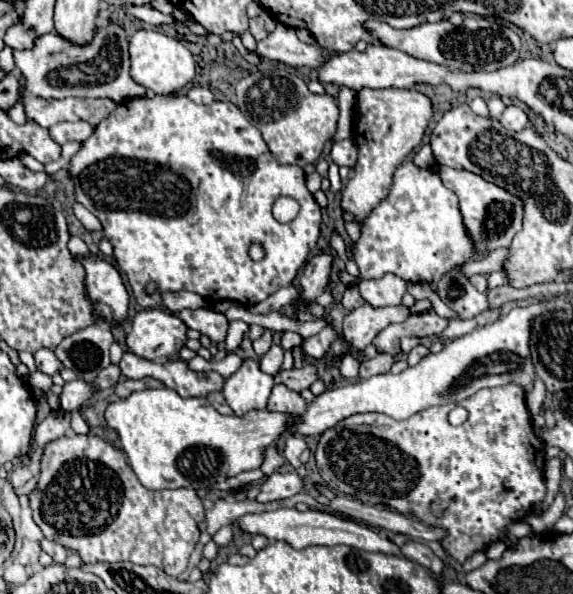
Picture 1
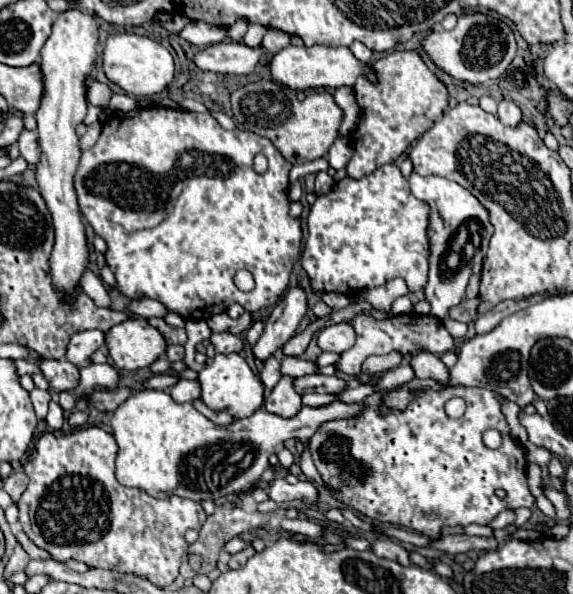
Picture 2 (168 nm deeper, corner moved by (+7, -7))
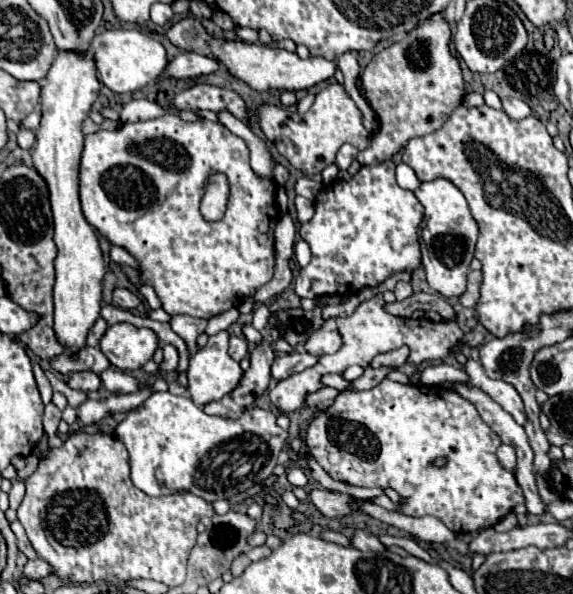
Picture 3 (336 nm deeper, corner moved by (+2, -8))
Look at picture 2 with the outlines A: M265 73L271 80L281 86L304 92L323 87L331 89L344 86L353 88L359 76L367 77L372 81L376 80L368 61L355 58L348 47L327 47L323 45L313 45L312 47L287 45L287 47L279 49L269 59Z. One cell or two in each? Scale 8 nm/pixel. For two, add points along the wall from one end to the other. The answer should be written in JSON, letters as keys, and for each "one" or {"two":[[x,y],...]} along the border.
{"A":"one"}

